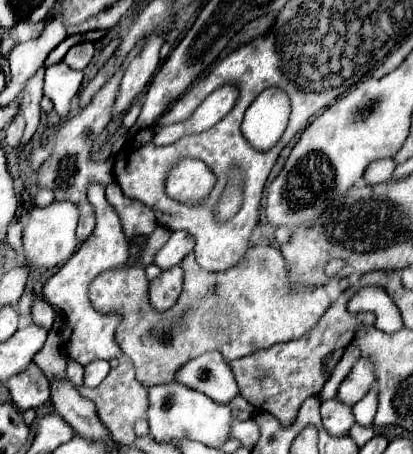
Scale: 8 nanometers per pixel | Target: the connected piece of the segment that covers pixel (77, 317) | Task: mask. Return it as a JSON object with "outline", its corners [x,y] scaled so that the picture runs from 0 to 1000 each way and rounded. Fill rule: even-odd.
{"outline":[[[218,403],[213,407],[213,443],[223,449],[232,476],[232,504],[228,513],[199,535],[199,544],[165,570],[165,579],[126,606],[107,637],[102,650],[107,659],[165,703],[153,731],[155,760],[160,780],[194,804],[213,804],[218,795],[232,791],[257,791],[266,795],[271,786],[286,786],[295,773],[276,747],[276,729],[291,711],[286,694],[247,694],[228,685],[228,676],[213,663],[213,628],[257,593],[291,588],[310,575],[310,531],[295,513],[291,482],[276,465],[276,456],[257,443],[252,434],[252,407],[242,403]]]}

